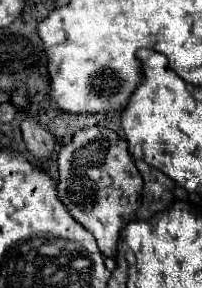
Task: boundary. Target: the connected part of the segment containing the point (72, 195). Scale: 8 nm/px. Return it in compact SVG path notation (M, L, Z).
M89 127L73 135L73 139L61 147L61 155L57 155L57 165L59 165L59 199L71 213L71 217L81 223L87 231L93 233L97 239L97 245L105 257L115 257L117 253L117 243L121 229L125 225L123 215L125 213L135 213L141 205L141 191L143 191L143 179L133 163L133 157L127 155L127 141L121 139L115 131L105 129L105 127Z

